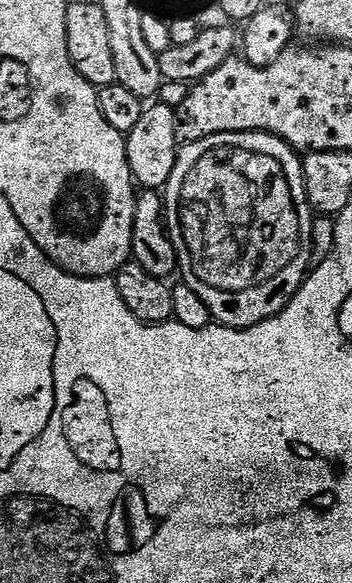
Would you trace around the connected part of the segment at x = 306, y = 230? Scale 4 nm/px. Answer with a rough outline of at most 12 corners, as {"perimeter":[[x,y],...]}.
{"perimeter":[[267,132],[181,145],[164,219],[228,328],[308,275],[302,161]]}

